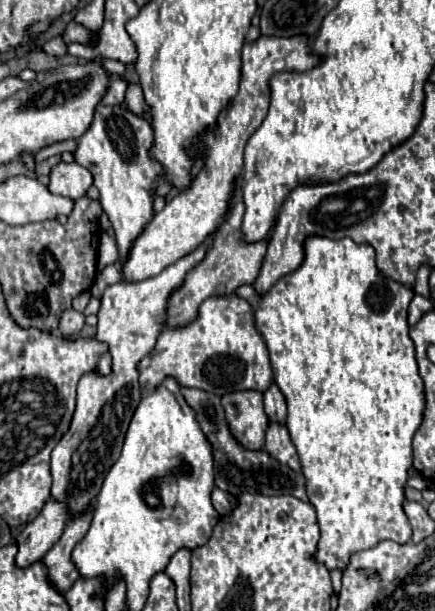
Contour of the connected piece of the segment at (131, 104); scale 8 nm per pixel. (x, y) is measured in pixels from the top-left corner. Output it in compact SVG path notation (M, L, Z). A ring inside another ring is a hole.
M129 84L127 92L125 92L125 108L137 116L141 114L149 114L147 110L147 102L143 102L143 90L139 90L139 84Z

